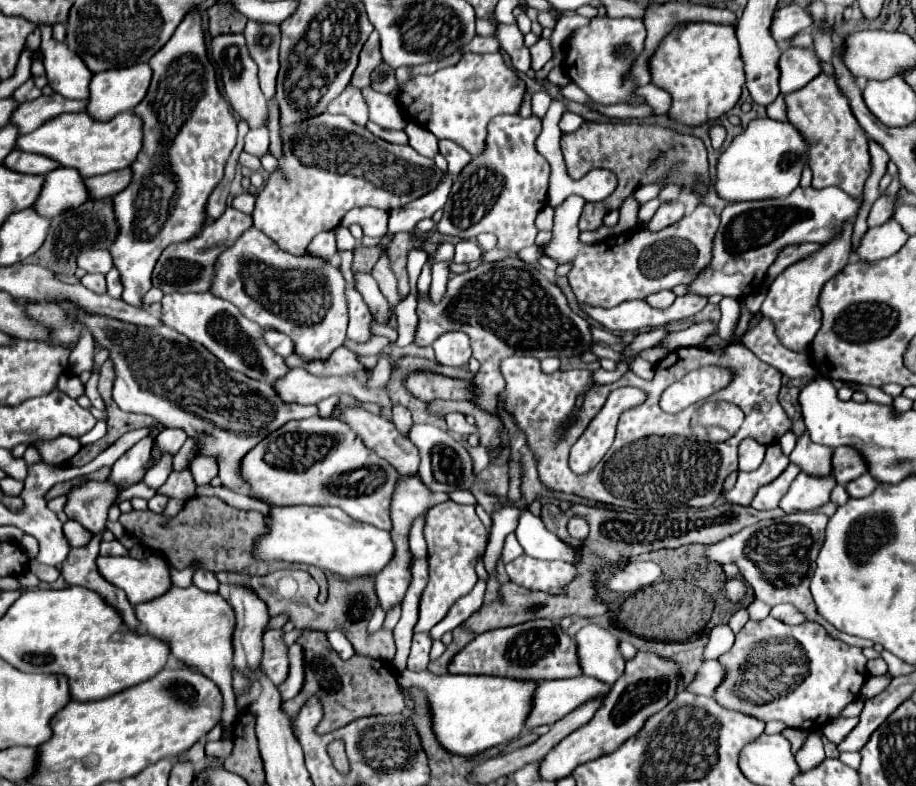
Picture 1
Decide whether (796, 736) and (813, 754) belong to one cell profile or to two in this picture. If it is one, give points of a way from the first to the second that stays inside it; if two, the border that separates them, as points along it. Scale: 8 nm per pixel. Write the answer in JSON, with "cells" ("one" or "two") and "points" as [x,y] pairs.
{"cells":"two","points":[[794,753],[796,753],[796,751],[799,750],[799,748],[803,745],[803,742],[807,739],[808,733]]}

